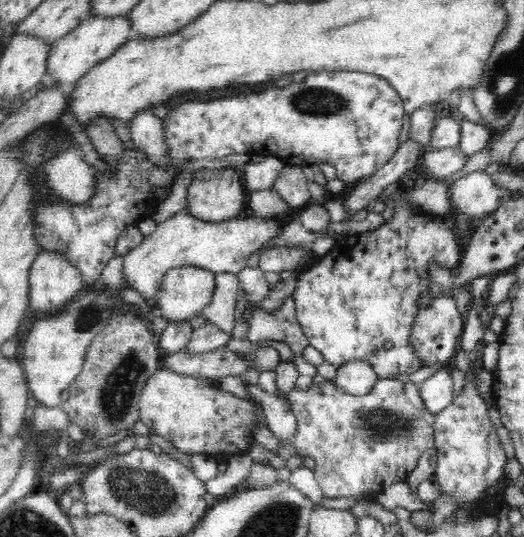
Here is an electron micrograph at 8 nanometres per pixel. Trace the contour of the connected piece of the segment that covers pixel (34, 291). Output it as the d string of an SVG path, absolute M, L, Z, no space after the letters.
M44 251L38 253L30 266L29 274L29 315L34 316L34 312L53 315L60 312L68 302L72 302L84 289L84 284L80 276L78 267L74 267L70 259L62 251Z

